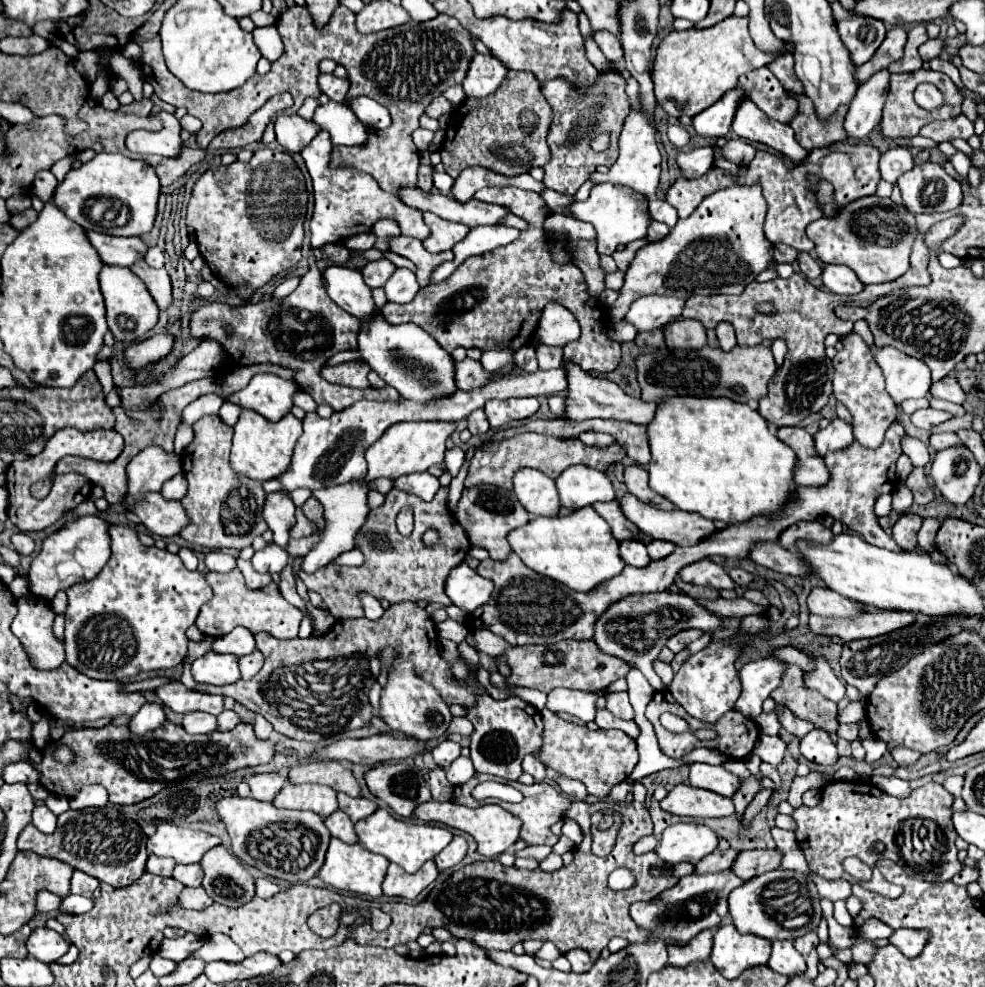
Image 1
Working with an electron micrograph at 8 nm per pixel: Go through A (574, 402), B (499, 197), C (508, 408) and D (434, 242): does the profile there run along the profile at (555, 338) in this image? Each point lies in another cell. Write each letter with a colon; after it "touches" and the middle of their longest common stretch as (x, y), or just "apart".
A: apart
B: touches (569, 311)
C: apart
D: apart

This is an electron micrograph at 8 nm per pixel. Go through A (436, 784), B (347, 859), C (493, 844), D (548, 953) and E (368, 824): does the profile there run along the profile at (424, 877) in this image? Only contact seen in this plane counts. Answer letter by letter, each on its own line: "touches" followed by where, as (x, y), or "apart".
A: apart
B: touches (384, 879)
C: apart
D: apart
E: touches (408, 871)

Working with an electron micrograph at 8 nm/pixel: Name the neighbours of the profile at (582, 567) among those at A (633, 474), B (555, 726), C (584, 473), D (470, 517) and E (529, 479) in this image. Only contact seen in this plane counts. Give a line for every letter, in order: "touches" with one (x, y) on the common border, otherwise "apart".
A: apart
B: apart
C: touches (582, 507)
D: touches (513, 530)
E: touches (544, 516)

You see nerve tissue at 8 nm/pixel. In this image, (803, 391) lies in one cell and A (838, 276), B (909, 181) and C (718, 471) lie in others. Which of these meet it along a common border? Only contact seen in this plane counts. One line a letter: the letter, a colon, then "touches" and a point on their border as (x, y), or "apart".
A: touches (846, 294)
B: touches (923, 213)
C: touches (766, 421)

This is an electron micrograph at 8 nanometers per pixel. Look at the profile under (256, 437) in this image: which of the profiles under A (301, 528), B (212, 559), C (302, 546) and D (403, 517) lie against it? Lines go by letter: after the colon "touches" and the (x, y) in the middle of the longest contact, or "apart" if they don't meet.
A: apart
B: apart
C: apart
D: apart

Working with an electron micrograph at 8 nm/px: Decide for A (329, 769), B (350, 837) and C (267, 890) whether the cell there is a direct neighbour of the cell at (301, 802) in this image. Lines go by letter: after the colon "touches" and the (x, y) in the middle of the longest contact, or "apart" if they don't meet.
A: touches (313, 782)
B: touches (331, 813)
C: apart

